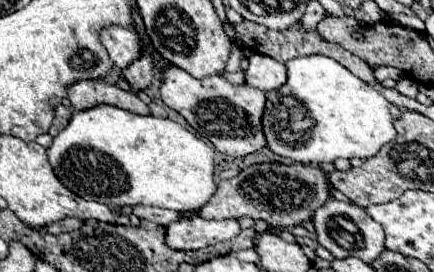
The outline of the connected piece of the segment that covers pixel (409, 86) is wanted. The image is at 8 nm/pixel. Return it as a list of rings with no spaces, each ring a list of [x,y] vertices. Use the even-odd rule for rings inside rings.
[[[410,77],[400,79],[400,81],[396,83],[396,89],[398,89],[400,93],[408,95],[408,97],[416,97],[416,95],[418,95],[418,85],[416,85],[416,81],[412,81]]]

